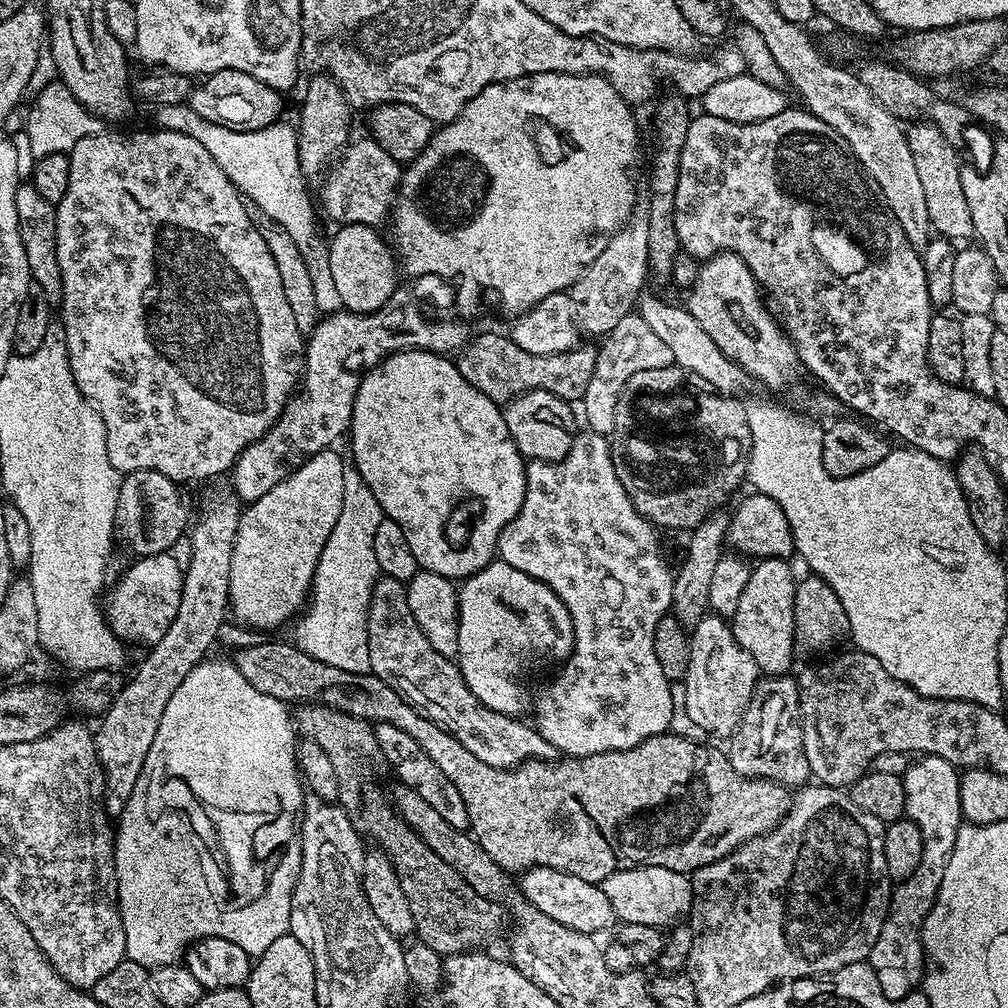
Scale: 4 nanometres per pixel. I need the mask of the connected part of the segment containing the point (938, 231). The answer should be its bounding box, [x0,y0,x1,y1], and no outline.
[907,122,975,242]

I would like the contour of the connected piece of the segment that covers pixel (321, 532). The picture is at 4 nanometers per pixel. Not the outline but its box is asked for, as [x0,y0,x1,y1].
[228,447,346,628]

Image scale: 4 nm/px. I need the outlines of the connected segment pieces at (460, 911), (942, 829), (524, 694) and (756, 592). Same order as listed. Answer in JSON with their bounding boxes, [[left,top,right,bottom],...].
[[295,704,506,957],[867,755,962,1002],[455,558,574,718],[730,556,798,677]]

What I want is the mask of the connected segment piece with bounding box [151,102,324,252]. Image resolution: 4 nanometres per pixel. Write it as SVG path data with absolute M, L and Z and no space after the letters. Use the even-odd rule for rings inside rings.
M186 102L156 106L151 112L157 129L184 133L202 143L241 195L258 204L272 221L283 226L297 243L298 250L306 252L310 246L323 245L324 237L318 230L316 212L305 184L307 181L300 169L299 133L293 125L291 127L279 120L266 127L266 131L272 132L272 136L268 136L268 144L272 144L272 148L260 148L264 140L256 140L256 136L264 136L264 128L242 131L219 121L210 121L196 114ZM248 136L252 136L256 144L248 144Z

